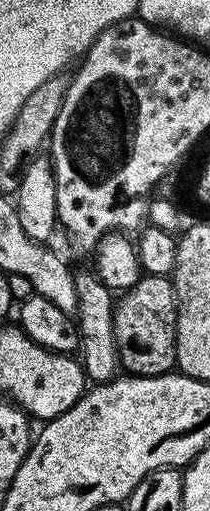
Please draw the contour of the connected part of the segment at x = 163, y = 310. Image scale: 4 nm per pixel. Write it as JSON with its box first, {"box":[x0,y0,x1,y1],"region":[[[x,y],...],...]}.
{"box":[113,274,176,375],"region":[[[144,274],[132,288],[118,296],[113,313],[113,337],[117,337],[117,353],[124,372],[132,375],[165,375],[176,366],[175,361],[175,285],[166,275]]]}

